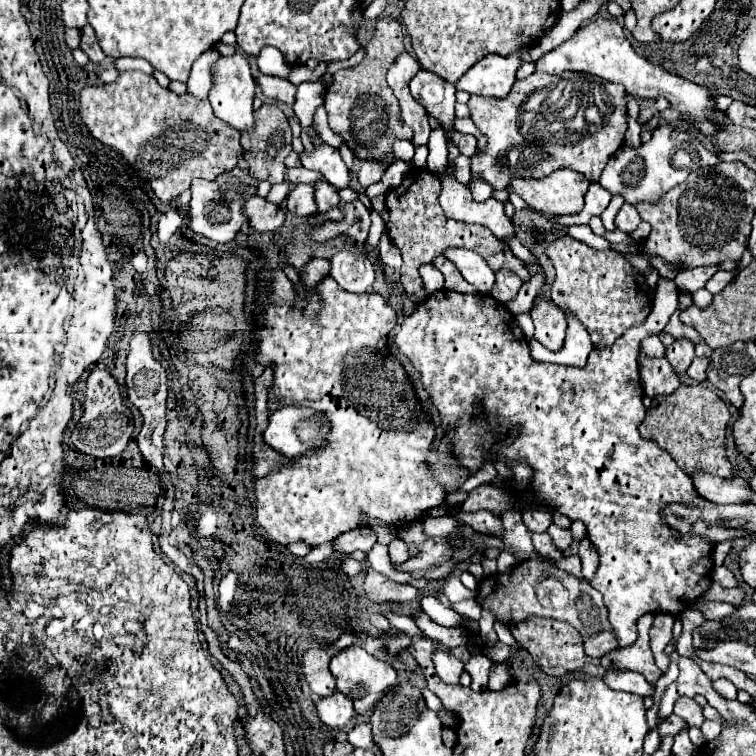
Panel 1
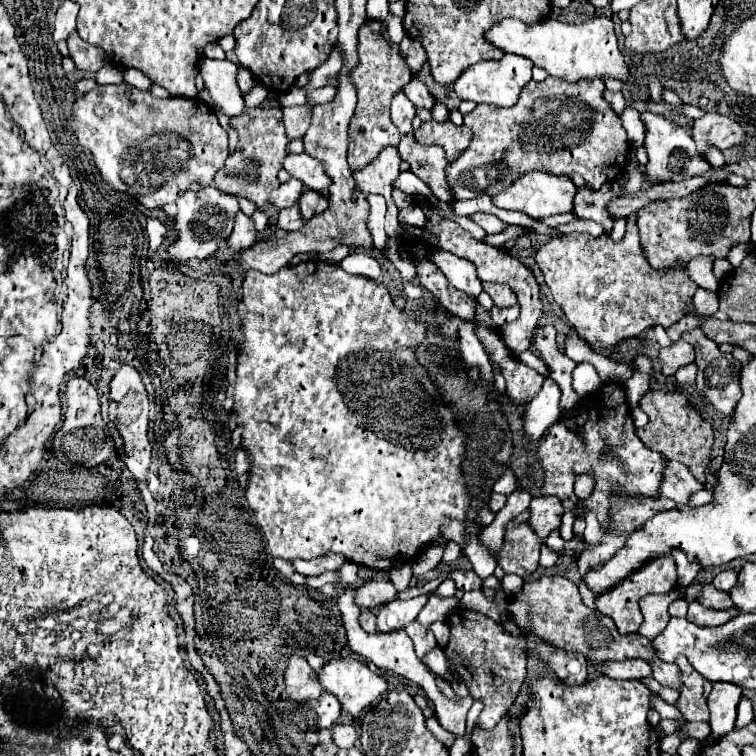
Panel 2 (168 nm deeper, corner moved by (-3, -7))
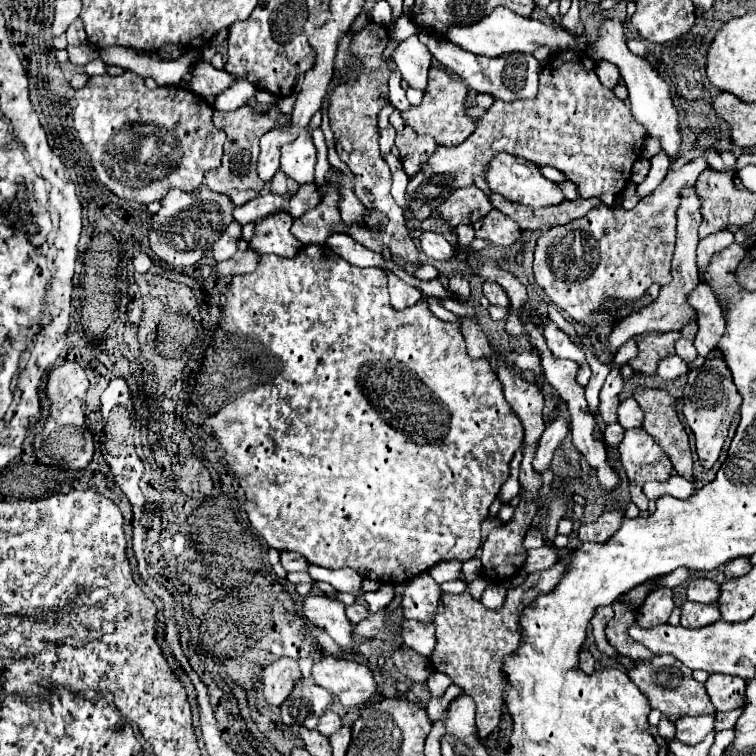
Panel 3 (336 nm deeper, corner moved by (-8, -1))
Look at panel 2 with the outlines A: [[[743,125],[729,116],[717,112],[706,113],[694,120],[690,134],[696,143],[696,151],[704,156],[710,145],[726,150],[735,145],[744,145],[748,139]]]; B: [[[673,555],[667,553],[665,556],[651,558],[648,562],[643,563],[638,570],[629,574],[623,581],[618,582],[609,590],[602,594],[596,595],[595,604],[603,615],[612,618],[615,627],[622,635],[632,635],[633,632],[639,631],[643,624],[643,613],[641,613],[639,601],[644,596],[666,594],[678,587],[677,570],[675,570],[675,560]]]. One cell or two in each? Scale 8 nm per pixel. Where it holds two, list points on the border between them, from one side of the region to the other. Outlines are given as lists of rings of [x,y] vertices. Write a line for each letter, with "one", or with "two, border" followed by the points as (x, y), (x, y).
A: one
B: one

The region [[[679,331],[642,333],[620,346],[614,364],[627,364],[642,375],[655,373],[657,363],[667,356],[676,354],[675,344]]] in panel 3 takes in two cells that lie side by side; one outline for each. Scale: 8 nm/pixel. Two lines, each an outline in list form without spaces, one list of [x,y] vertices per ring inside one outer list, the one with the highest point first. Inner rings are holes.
[[[679,331],[637,334],[633,339],[637,344],[638,353],[626,364],[642,375],[654,374],[660,360],[676,354],[674,345],[680,334]]]
[[[634,339],[626,341],[620,346],[618,353],[614,359],[614,364],[625,365],[628,360],[632,360],[638,353],[637,344]]]

